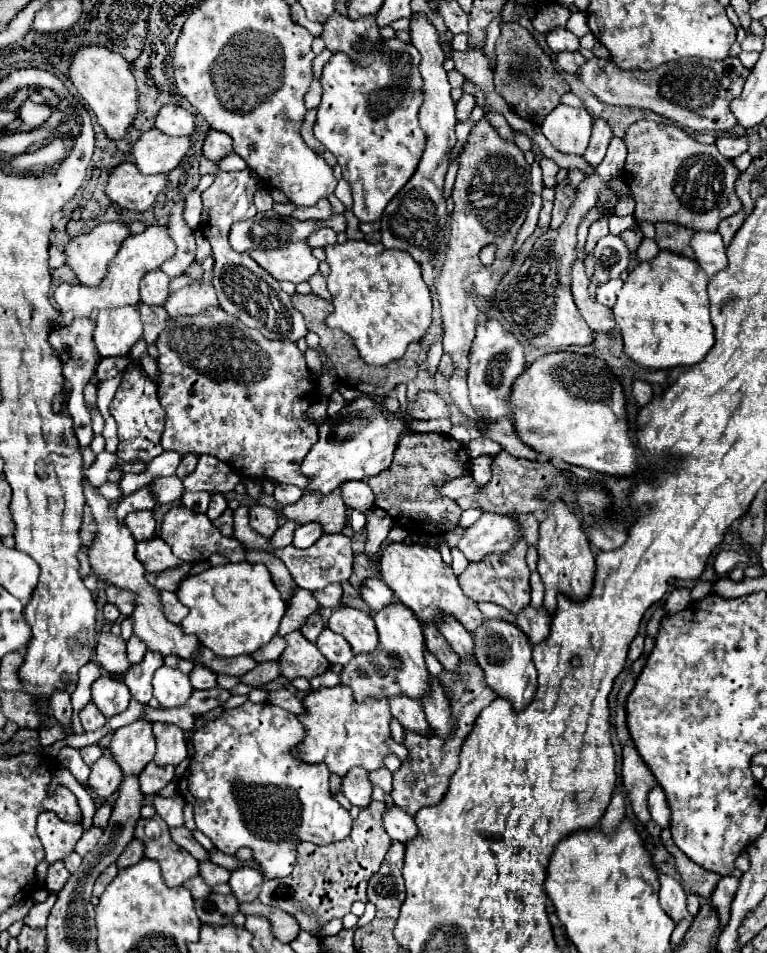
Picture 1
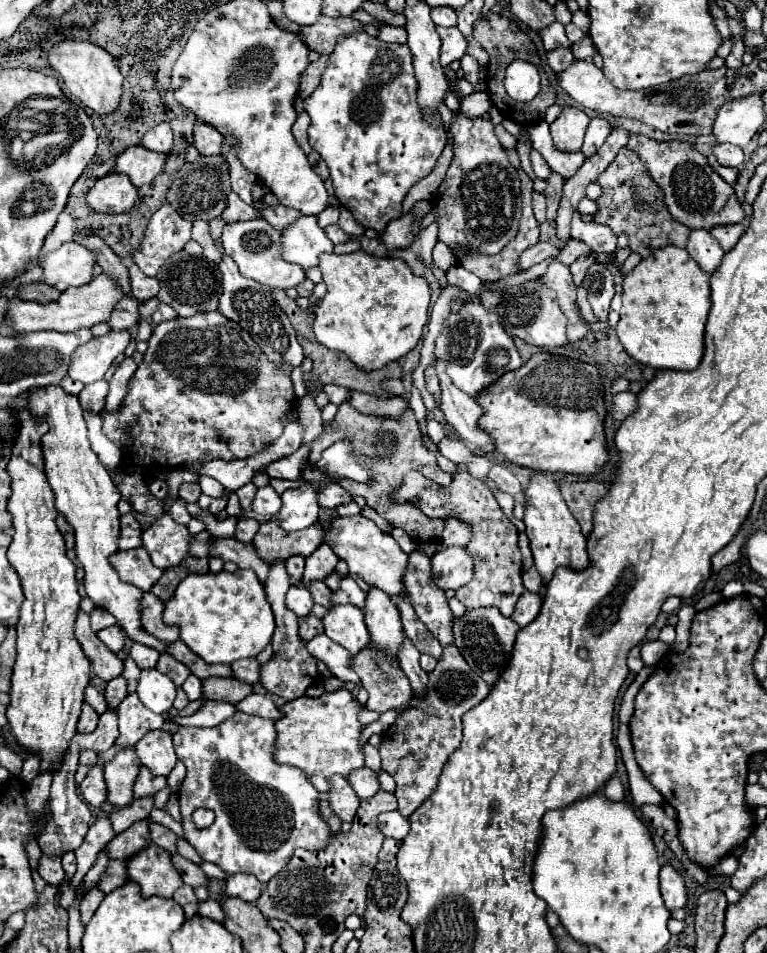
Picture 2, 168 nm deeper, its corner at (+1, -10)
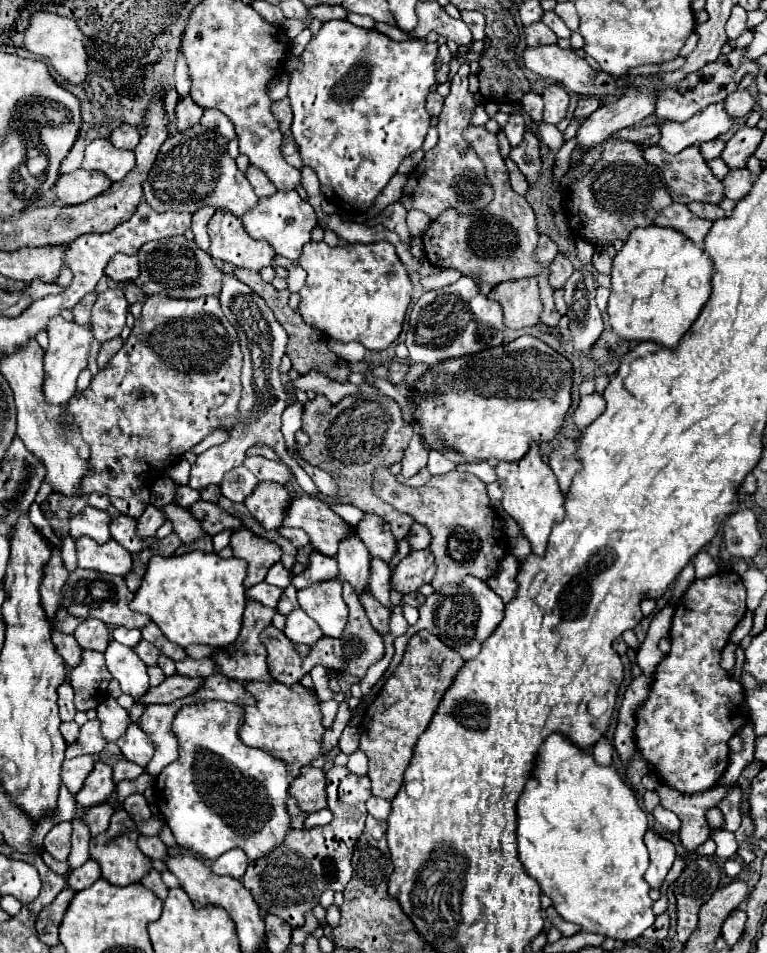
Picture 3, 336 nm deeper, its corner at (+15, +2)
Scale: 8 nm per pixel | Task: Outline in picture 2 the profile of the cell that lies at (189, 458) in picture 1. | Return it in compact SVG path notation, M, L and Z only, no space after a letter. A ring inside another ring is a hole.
M183 482L179 488L179 498L187 500L187 502L197 502L201 496L201 486L197 482Z

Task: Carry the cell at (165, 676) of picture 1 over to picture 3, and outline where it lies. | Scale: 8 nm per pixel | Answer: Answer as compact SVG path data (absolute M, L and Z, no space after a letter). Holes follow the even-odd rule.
M111 640L103 656L107 670L121 684L123 694L139 698L149 690L147 666L137 658L137 654L131 648Z

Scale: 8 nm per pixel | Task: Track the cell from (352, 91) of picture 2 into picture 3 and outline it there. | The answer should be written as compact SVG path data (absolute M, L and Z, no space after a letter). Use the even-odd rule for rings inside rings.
M329 20L329 22L323 22L317 36L311 38L307 48L299 56L297 68L289 74L289 100L291 100L291 110L293 110L291 132L293 132L293 138L295 138L297 146L299 146L303 166L309 166L309 168L313 168L317 172L319 182L321 182L321 192L339 210L345 210L347 214L363 214L365 210L369 210L373 206L377 194L387 186L387 182L397 172L397 166L401 164L401 160L423 146L427 130L429 130L429 122L431 122L431 118L429 118L429 114L425 110L425 98L427 98L431 86L435 84L437 48L439 48L437 42L427 42L425 38L407 40L407 42L395 42L395 40L387 38L385 34L381 34L377 30L359 28L359 26L355 26L355 24L347 22L347 20Z

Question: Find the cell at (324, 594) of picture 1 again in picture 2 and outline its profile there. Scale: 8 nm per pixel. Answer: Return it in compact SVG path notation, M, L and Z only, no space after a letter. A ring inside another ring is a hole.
M293 586L289 592L287 592L287 608L295 610L297 616L307 616L311 614L311 608L313 608L313 596L309 590L305 590L303 586Z

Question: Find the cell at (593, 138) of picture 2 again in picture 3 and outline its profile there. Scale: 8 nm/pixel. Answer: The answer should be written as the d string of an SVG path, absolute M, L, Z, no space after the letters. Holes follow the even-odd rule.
M581 98L575 110L575 118L587 118L589 114L593 114L599 108L599 98Z

